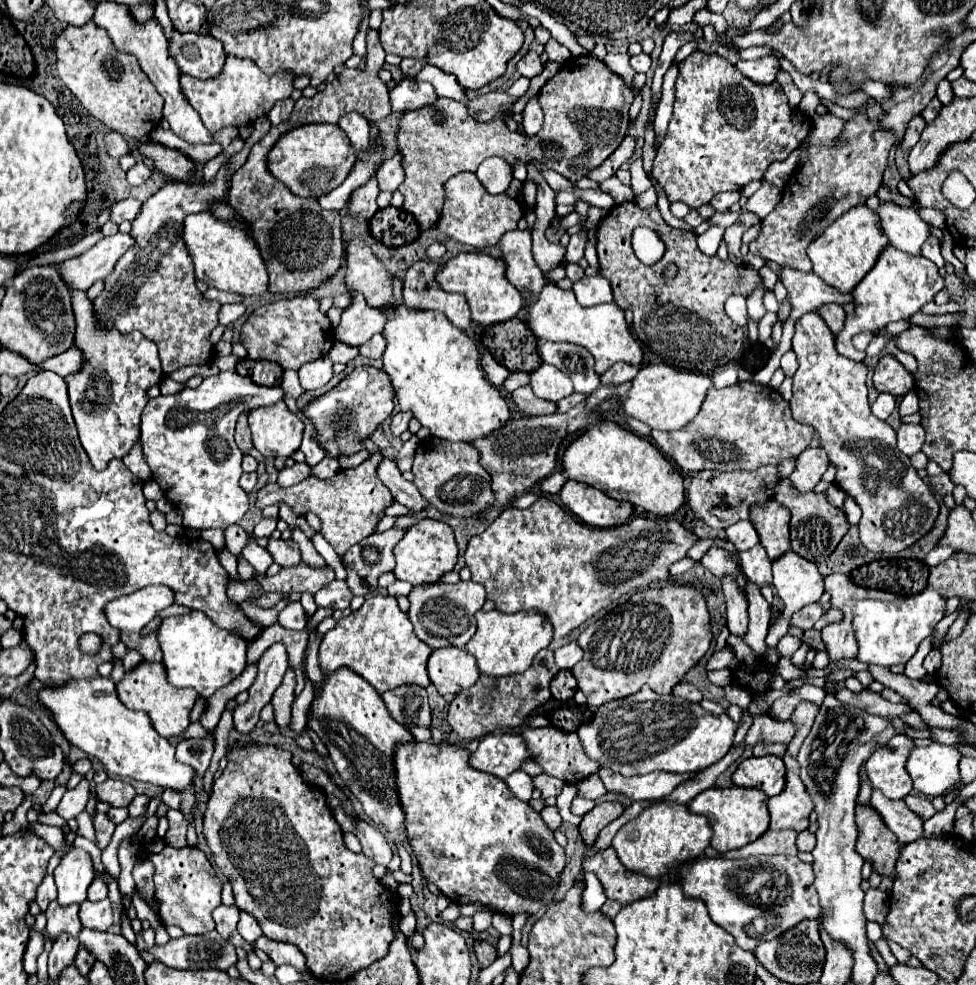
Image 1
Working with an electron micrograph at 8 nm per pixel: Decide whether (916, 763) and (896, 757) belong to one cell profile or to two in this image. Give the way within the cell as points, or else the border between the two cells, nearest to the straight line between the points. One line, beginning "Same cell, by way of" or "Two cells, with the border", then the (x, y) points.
Two cells, with the border (914, 747), (911, 750), (909, 757), (907, 758), (907, 763), (905, 764), (905, 770), (907, 770), (909, 776), (911, 777), (914, 792)

